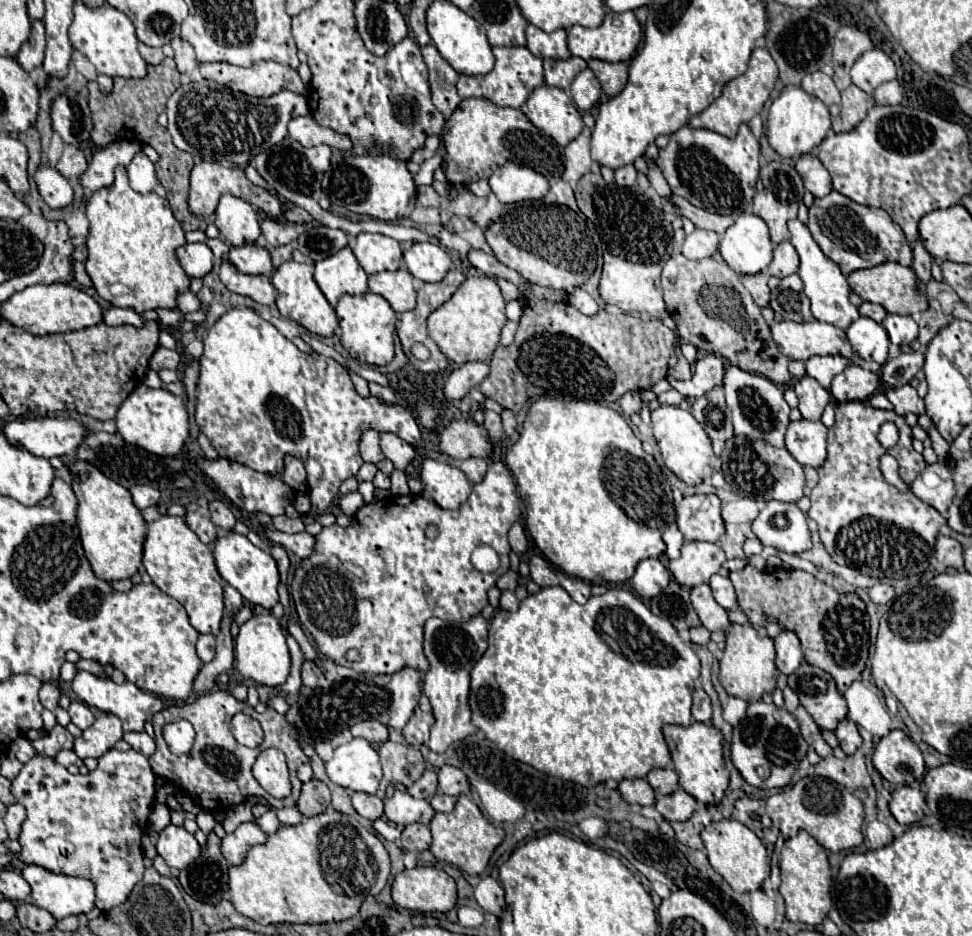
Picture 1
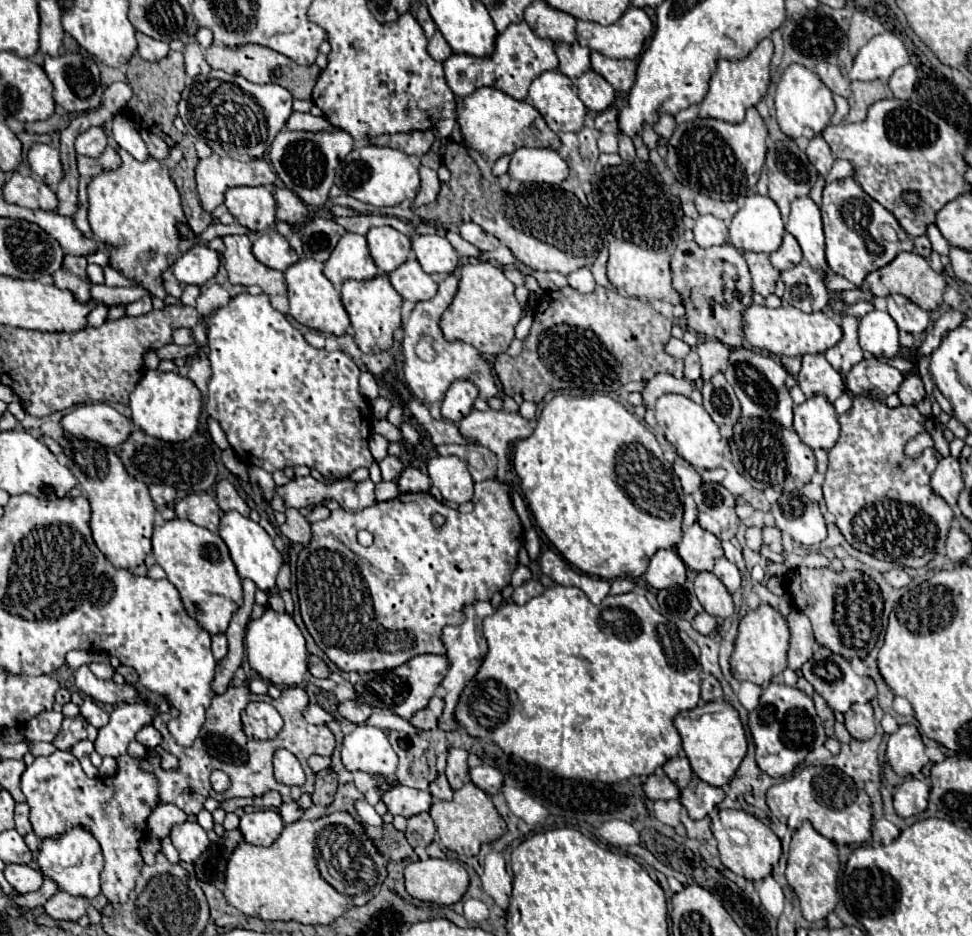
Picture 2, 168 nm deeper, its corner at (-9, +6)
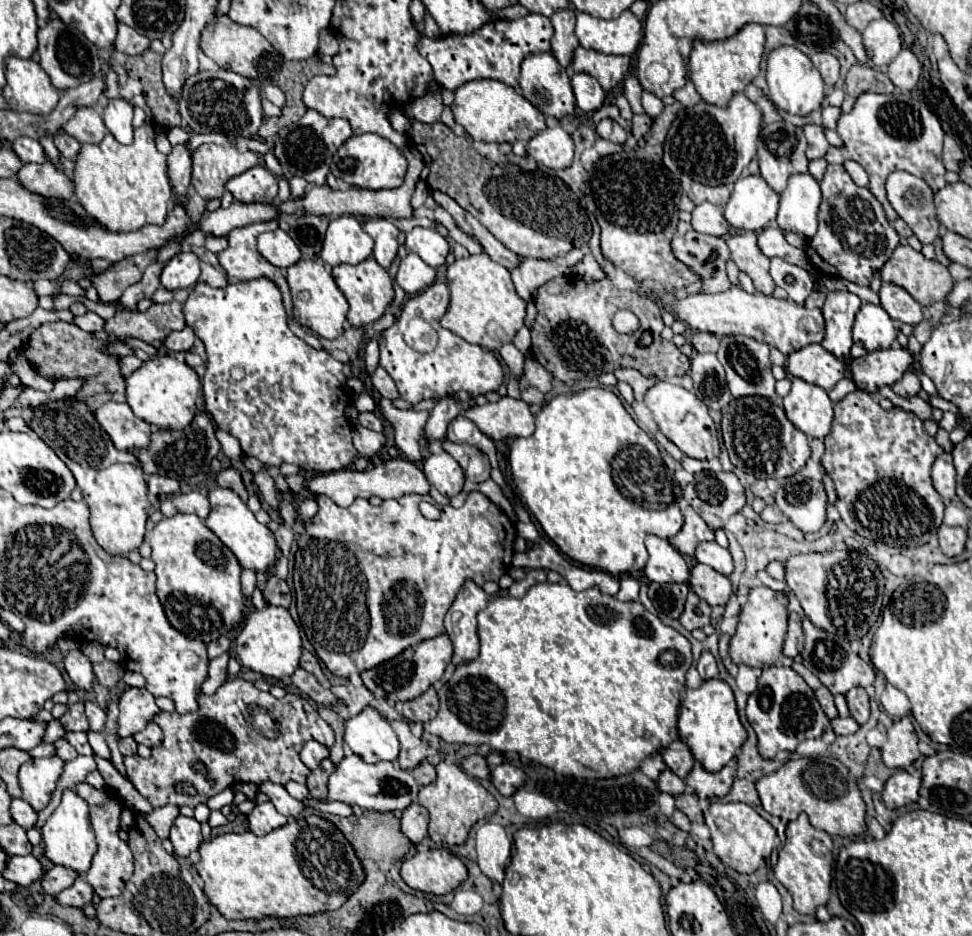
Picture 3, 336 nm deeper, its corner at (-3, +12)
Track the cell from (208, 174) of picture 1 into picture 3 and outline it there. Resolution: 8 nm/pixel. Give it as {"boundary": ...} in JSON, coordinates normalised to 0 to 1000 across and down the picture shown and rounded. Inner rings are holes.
{"boundary":[[[206,155],[198,166],[198,200],[212,215],[226,213],[235,191],[267,176],[263,163],[243,161],[241,157]]]}

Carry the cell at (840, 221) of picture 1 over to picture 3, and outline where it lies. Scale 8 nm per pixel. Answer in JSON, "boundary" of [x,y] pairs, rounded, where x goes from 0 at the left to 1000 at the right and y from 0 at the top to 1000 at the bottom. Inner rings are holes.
{"boundary":[[[852,176],[844,200],[846,217],[842,225],[842,249],[831,257],[829,272],[842,292],[891,307],[926,262],[926,251],[914,238],[905,215],[891,200],[883,200],[868,176]]]}

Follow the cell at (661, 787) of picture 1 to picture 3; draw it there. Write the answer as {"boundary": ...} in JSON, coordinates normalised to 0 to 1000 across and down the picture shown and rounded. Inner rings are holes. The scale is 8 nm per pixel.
{"boundary":[[[683,800],[681,802],[681,811],[685,815],[687,822],[691,822],[695,828],[700,828],[702,832],[710,826],[712,817],[714,817],[714,811],[712,811],[712,804],[708,800],[702,800],[702,802],[693,802],[693,800]]]}

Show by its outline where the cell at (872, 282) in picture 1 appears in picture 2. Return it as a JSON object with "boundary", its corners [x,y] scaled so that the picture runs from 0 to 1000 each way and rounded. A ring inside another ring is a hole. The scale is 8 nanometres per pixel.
{"boundary":[[[926,270],[916,283],[895,292],[891,296],[891,304],[897,311],[897,315],[901,315],[901,317],[912,317],[916,313],[924,313],[924,315],[930,315],[936,322],[940,322],[951,332],[963,332],[969,326],[969,315],[973,311],[971,296],[967,292],[963,292],[957,285],[955,277],[951,277],[944,270]]]}

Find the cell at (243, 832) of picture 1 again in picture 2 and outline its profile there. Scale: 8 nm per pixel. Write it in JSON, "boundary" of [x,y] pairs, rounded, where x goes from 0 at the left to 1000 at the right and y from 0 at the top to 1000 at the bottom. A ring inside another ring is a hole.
{"boundary":[[[278,864],[253,869],[247,875],[247,888],[251,892],[251,899],[259,903],[270,903],[270,905],[280,903],[290,890],[290,886],[292,886],[290,873]]]}

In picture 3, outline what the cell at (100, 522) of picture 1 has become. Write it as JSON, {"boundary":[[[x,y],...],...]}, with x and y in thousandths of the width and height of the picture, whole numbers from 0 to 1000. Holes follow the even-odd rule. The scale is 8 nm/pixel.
{"boundary":[[[49,428],[39,433],[37,437],[37,446],[31,450],[33,458],[39,463],[39,467],[70,497],[70,501],[74,503],[74,507],[78,510],[80,520],[84,522],[86,535],[93,542],[93,563],[95,563],[95,572],[99,574],[101,582],[111,589],[113,593],[130,593],[138,587],[142,587],[148,578],[148,567],[150,567],[150,554],[152,554],[152,544],[154,544],[154,535],[152,535],[152,522],[150,522],[150,514],[148,514],[148,505],[144,501],[144,495],[140,493],[138,486],[121,482],[113,467],[103,458],[103,454],[99,452],[95,437],[88,435],[84,428]]]}

